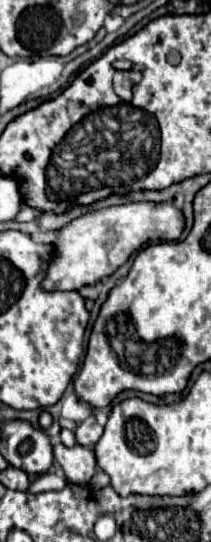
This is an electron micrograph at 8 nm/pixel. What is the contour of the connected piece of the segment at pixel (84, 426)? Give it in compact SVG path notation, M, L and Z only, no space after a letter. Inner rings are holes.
M87 417L83 423L79 423L77 431L75 431L75 437L77 437L77 443L83 445L83 447L91 447L95 445L103 435L103 427L97 425L95 417Z

